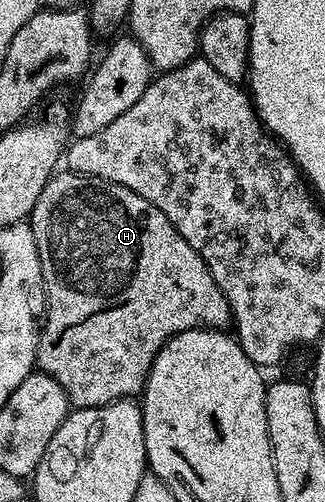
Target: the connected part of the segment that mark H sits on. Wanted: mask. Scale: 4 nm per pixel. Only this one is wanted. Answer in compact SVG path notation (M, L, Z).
M69 169L59 170L50 176L44 185L40 197L36 201L33 213L28 220L32 233L36 237L36 249L40 253L40 265L42 266L42 279L46 282L46 317L42 325L42 334L38 336L38 357L36 360L37 370L60 381L64 393L70 398L71 404L75 408L79 407L99 407L108 405L117 399L134 399L141 396L146 389L148 373L152 369L152 361L156 357L158 350L163 347L173 335L179 335L182 331L196 329L197 327L208 327L211 329L226 329L231 326L230 306L220 293L212 273L208 269L206 262L180 237L180 233L140 193L132 189L124 189L124 185L116 185L107 179L100 177L88 177Z

